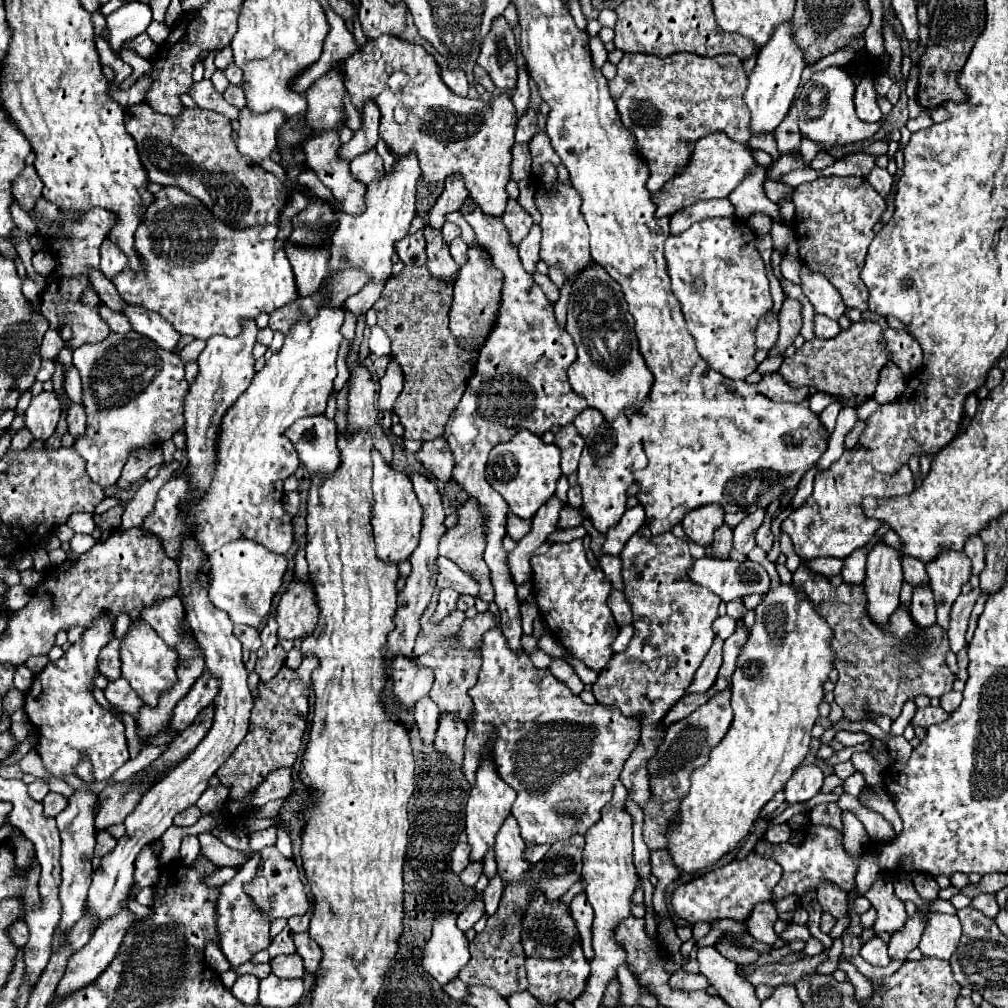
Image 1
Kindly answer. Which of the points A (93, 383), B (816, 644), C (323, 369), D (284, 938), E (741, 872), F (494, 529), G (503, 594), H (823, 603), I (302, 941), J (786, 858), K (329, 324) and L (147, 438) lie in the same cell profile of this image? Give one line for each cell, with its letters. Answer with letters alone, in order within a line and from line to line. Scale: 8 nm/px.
A L
B
C K
D
E
F G
H
I
J

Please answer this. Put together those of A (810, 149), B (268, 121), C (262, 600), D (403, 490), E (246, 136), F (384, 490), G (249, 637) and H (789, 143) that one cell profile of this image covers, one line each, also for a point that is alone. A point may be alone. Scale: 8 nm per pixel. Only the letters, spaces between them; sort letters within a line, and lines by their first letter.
A
B E
C
D F
G
H

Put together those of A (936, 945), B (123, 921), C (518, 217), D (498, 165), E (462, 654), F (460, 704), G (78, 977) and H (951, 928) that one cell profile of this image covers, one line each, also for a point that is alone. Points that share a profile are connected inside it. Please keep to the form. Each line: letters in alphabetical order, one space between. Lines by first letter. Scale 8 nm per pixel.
A H
B G
C
D
E F

